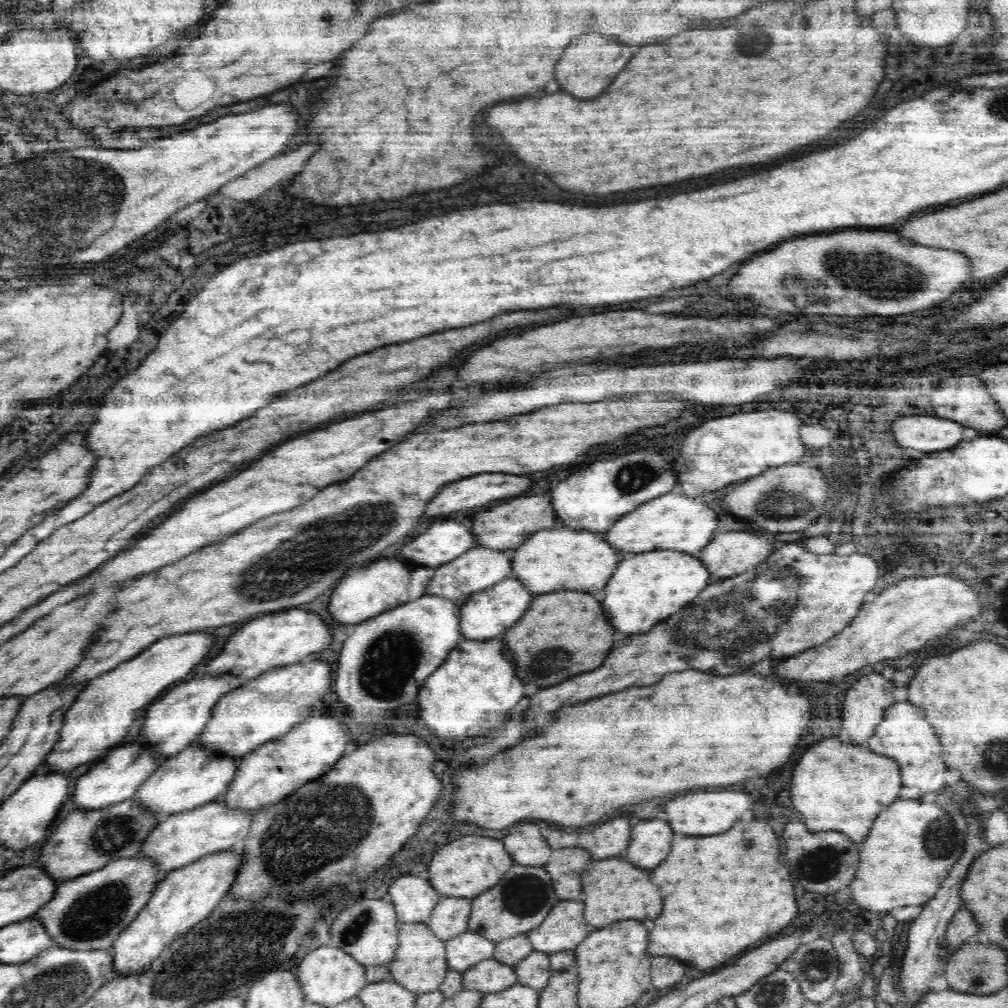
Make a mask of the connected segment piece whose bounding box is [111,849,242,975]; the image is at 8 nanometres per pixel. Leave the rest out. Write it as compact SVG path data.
M218 851L181 869L170 871L158 883L156 890L140 914L126 930L114 940L111 950L114 955L114 972L118 975L137 973L156 961L161 952L168 948L178 937L188 932L222 902L234 884L238 870L242 868L242 853Z

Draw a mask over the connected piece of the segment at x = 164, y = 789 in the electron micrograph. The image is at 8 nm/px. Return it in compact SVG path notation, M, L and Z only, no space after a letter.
M192 744L176 756L164 758L154 770L154 774L150 774L150 778L136 790L132 799L136 799L142 807L150 809L162 818L180 814L184 810L196 809L226 794L230 782L234 780L240 759L219 756L203 746Z

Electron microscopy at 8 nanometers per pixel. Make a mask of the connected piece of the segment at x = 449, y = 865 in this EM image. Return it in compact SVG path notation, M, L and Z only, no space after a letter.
M462 836L460 840L444 846L430 862L430 884L444 897L473 899L496 886L496 882L512 864L514 862L500 840L484 836Z

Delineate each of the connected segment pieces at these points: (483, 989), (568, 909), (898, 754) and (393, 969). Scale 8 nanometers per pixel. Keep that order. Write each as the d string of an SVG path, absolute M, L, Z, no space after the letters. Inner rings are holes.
M488 958L463 971L462 984L468 990L478 990L483 994L498 993L518 984L518 975L512 966Z
M559 902L546 916L542 926L526 933L535 951L556 953L574 950L590 934L590 926L584 920L582 902Z
M900 699L891 705L890 712L887 710L886 718L876 728L874 736L870 736L867 741L870 750L886 754L886 757L893 758L900 766L904 766L902 782L906 786L914 786L922 792L941 791L940 788L944 788L946 766L942 762L943 746L940 746L934 728L926 722L922 710L914 704Z
M399 923L399 945L394 960L388 964L390 979L410 992L420 994L438 990L450 970L446 962L446 943L438 938L428 923Z

